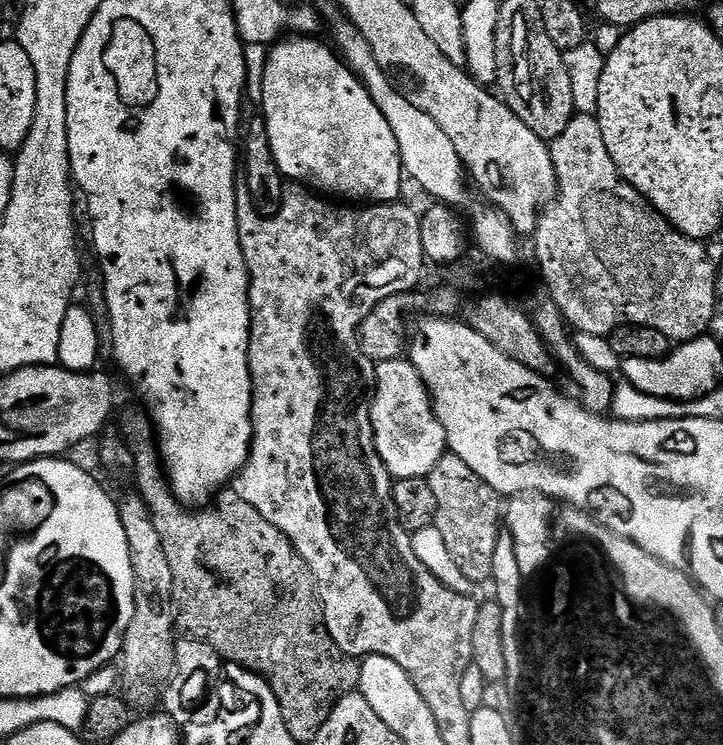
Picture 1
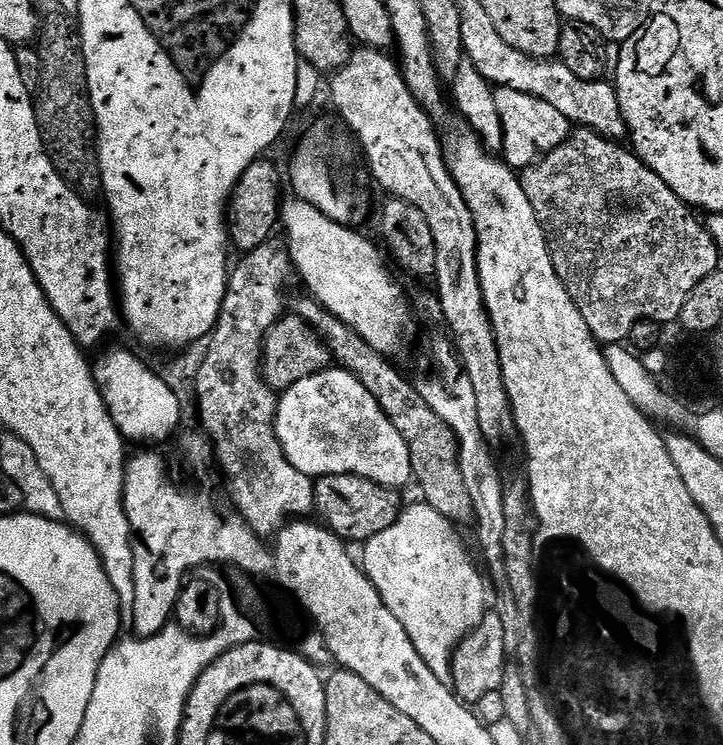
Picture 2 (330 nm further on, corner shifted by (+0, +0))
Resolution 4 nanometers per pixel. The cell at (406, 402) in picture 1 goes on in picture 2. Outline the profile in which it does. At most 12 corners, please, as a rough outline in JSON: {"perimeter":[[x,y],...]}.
{"perimeter":[[339,366],[276,405],[284,457],[313,478],[413,483],[408,443]]}

